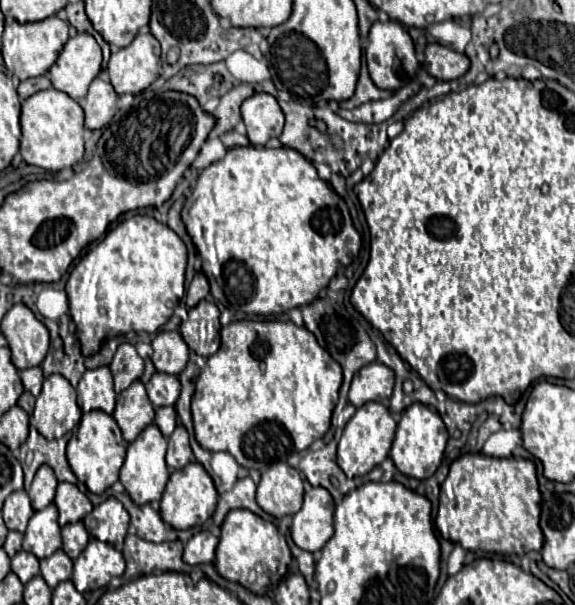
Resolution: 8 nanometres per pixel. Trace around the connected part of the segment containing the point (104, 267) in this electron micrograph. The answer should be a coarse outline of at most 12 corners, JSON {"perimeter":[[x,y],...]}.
{"perimeter":[[148,216],[72,268],[84,354],[160,330],[185,295],[186,246]]}

